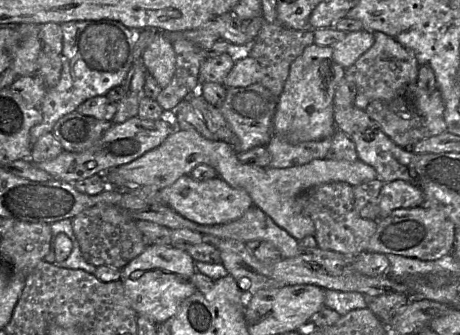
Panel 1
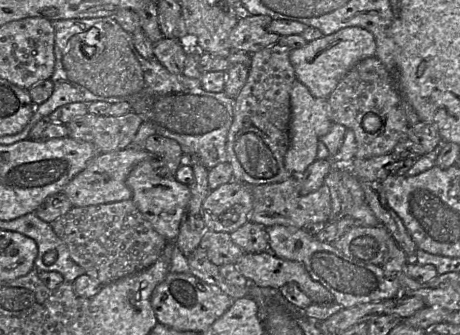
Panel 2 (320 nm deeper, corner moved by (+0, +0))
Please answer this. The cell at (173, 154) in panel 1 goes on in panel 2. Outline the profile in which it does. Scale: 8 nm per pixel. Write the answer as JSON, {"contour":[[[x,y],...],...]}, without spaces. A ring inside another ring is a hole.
{"contour":[[[127,147],[108,153],[98,153],[62,190],[71,201],[73,207],[108,204],[132,199],[132,191],[126,179],[132,169],[141,161],[154,158],[147,150]]]}

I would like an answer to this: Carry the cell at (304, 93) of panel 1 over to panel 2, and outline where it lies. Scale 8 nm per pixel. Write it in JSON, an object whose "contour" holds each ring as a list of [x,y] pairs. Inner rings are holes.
{"contour":[[[298,79],[295,80],[291,88],[290,101],[290,144],[285,154],[284,166],[293,174],[303,174],[317,159],[320,138],[329,132],[333,123],[329,116],[327,99],[314,97],[309,89]]]}

